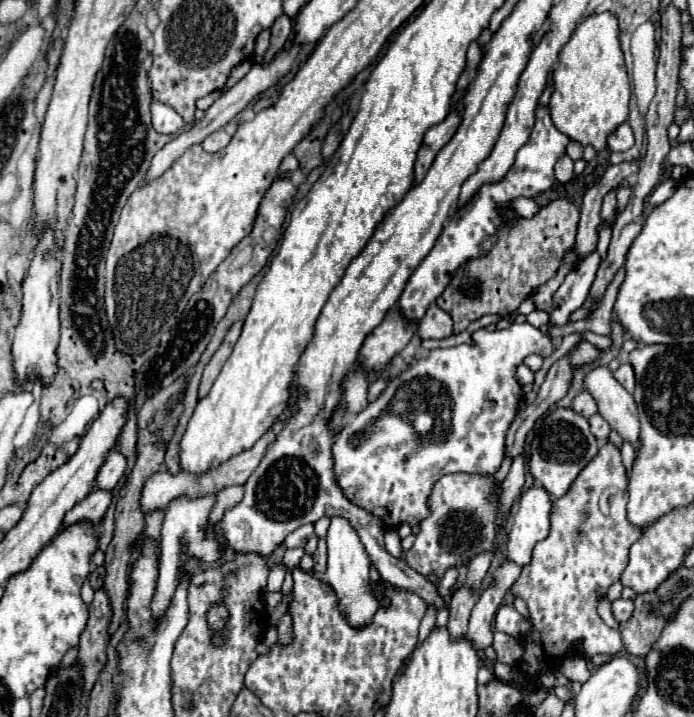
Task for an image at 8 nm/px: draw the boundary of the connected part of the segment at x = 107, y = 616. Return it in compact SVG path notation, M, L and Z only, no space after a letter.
M104 589L94 591L94 599L88 605L88 623L80 635L78 661L82 665L82 679L86 693L92 691L98 673L106 665L106 645L108 645L108 623L112 619L112 609L108 607L108 597Z

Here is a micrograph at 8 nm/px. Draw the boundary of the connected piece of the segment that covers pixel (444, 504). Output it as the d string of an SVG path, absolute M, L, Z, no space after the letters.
M454 473L444 475L436 485L428 499L432 515L420 523L420 533L412 549L406 553L406 563L422 573L436 573L438 577L452 565L462 565L466 559L482 551L494 551L496 541L500 539L500 531L496 531L496 505L500 503L500 495L494 493L492 477L484 475L466 475Z

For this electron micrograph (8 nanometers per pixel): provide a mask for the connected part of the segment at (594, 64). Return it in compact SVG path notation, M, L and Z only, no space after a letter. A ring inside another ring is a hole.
M604 11L604 13L594 13L584 17L584 21L574 29L570 41L562 47L558 55L558 69L552 73L552 95L550 95L550 117L554 125L568 135L570 139L582 143L582 145L592 145L596 151L606 149L606 139L608 135L628 119L628 103L630 103L630 81L626 75L626 65L624 65L624 55L620 49L620 39L618 39L620 27L618 19L614 13Z

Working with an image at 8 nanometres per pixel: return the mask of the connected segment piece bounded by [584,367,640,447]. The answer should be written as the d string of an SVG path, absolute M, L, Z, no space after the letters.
M596 367L584 377L584 389L594 397L598 413L620 433L624 441L638 447L640 421L634 397L614 379L608 367Z

